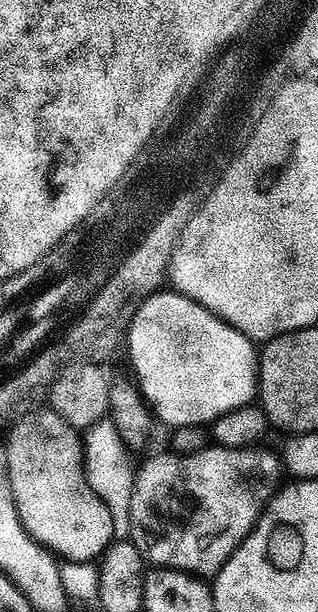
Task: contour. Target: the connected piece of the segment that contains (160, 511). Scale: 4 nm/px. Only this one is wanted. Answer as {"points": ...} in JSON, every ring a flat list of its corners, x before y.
{"points":[[207,446,201,448,198,452,187,452,185,454,175,454,173,451,167,450,159,456,154,456,151,460,146,460,142,464,142,469,137,469,136,475,133,477,134,482,134,500,132,502,132,516,136,523,142,527,142,532,146,535,146,544,144,543,144,552,148,557,151,565,160,568,178,568,181,572,191,573,199,578,213,577,224,566,224,562,228,562,228,558,240,547,248,538,248,534,254,530,258,524,258,517,266,510,266,505,270,499,274,497,278,491,282,480,282,468,284,472,284,464,274,452,262,448,266,446,251,446,249,448,219,448,217,446]]}

